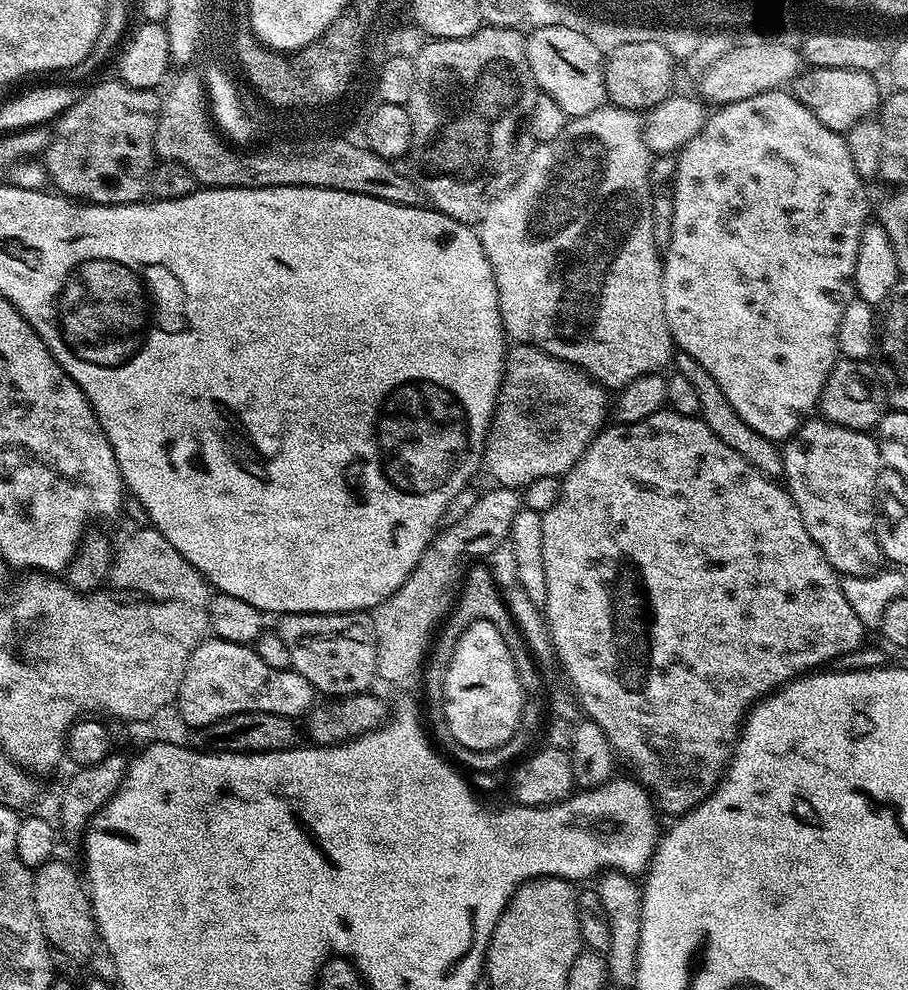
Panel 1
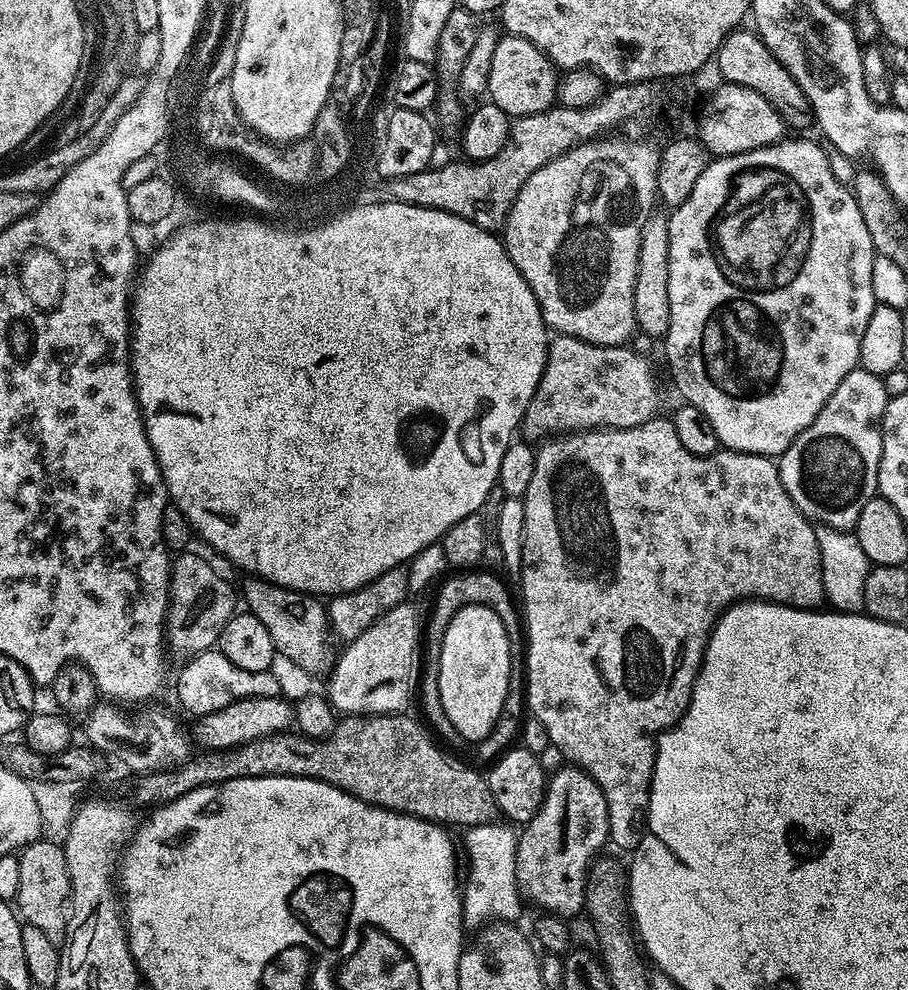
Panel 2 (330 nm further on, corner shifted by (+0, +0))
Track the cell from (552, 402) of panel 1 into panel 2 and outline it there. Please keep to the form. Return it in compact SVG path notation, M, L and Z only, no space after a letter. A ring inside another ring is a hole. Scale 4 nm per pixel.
M553 335L548 342L548 357L542 378L534 390L534 398L530 398L530 406L526 406L522 425L523 439L528 442L544 442L549 438L563 438L577 432L633 428L653 419L657 412L652 368L638 353L631 352L630 349L628 346L607 348L580 340L577 336Z

